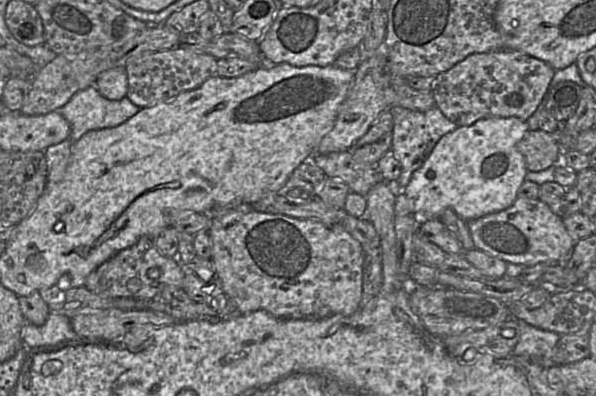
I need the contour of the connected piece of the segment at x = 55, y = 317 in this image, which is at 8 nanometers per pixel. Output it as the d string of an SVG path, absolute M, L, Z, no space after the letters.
M50 312L46 322L37 326L25 322L21 330L22 344L27 348L57 345L59 343L81 339L71 325L71 318Z

